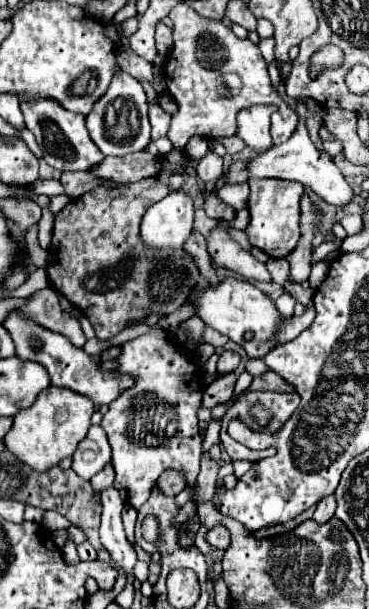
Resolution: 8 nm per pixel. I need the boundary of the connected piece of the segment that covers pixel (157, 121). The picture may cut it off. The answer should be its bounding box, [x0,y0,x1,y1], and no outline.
[148,105,172,139]

